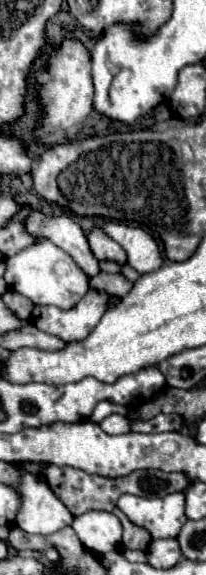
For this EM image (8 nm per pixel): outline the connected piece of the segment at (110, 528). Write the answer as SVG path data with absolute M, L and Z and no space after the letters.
M85 512L75 516L73 530L87 550L97 554L121 548L121 522L111 512Z

